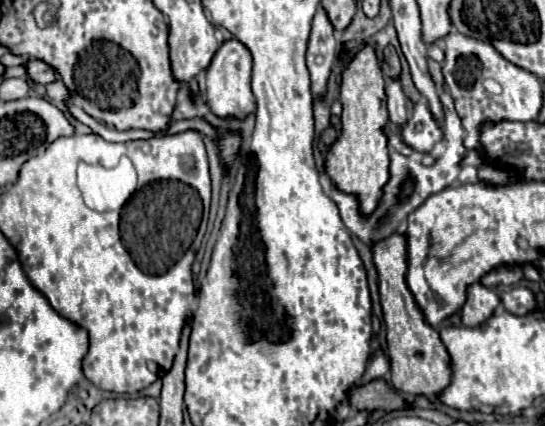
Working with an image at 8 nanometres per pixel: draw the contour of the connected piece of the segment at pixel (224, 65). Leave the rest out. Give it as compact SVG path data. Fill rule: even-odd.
M237 39L225 41L215 51L207 67L207 89L205 89L205 101L215 115L219 117L233 115L237 119L245 119L249 113L255 111L255 97L251 93L251 67L253 67L253 61L251 61L249 49Z

